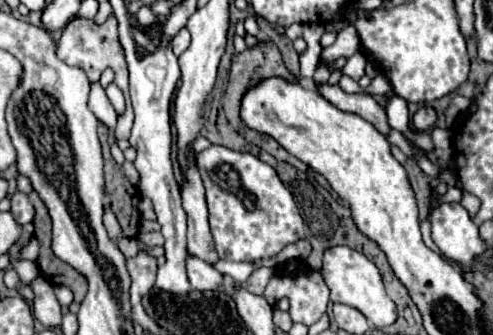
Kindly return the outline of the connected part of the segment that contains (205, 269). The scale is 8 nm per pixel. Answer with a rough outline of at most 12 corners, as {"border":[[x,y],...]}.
{"border":[[195,255],[187,273],[195,291],[215,291],[223,275]]}

